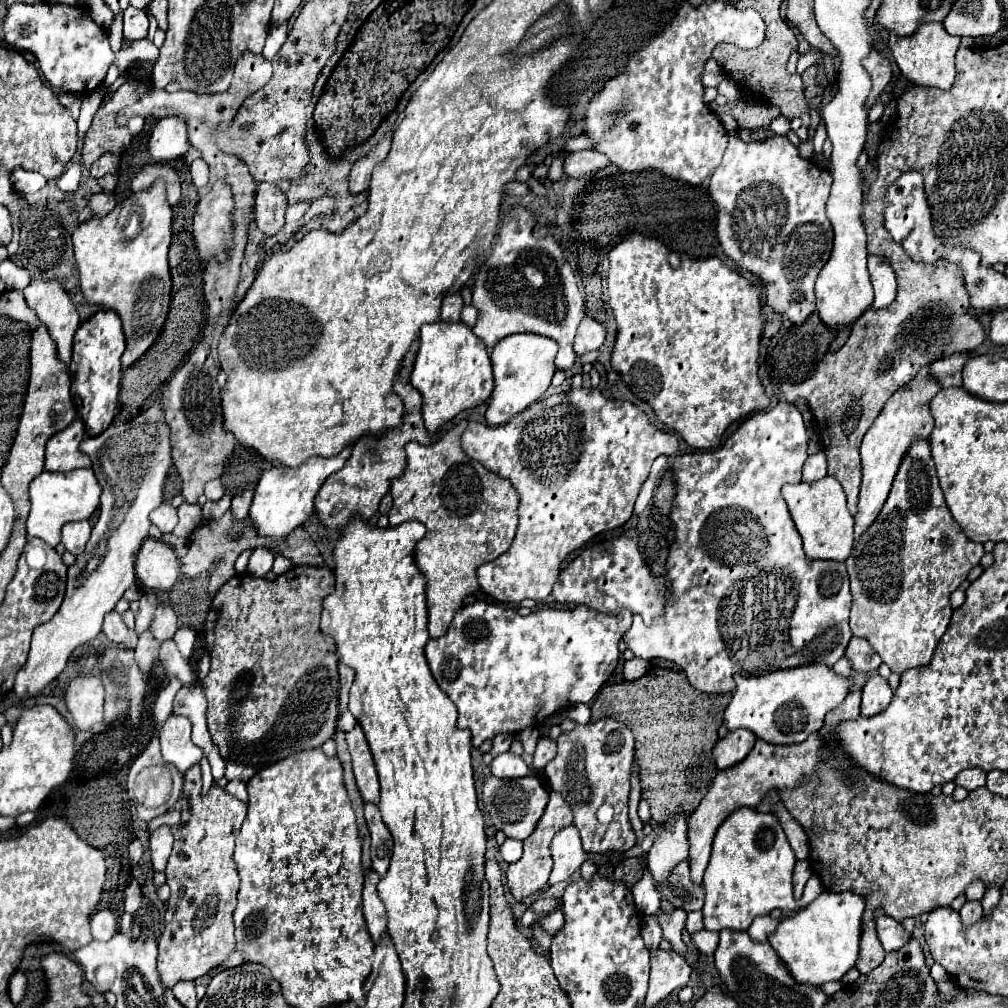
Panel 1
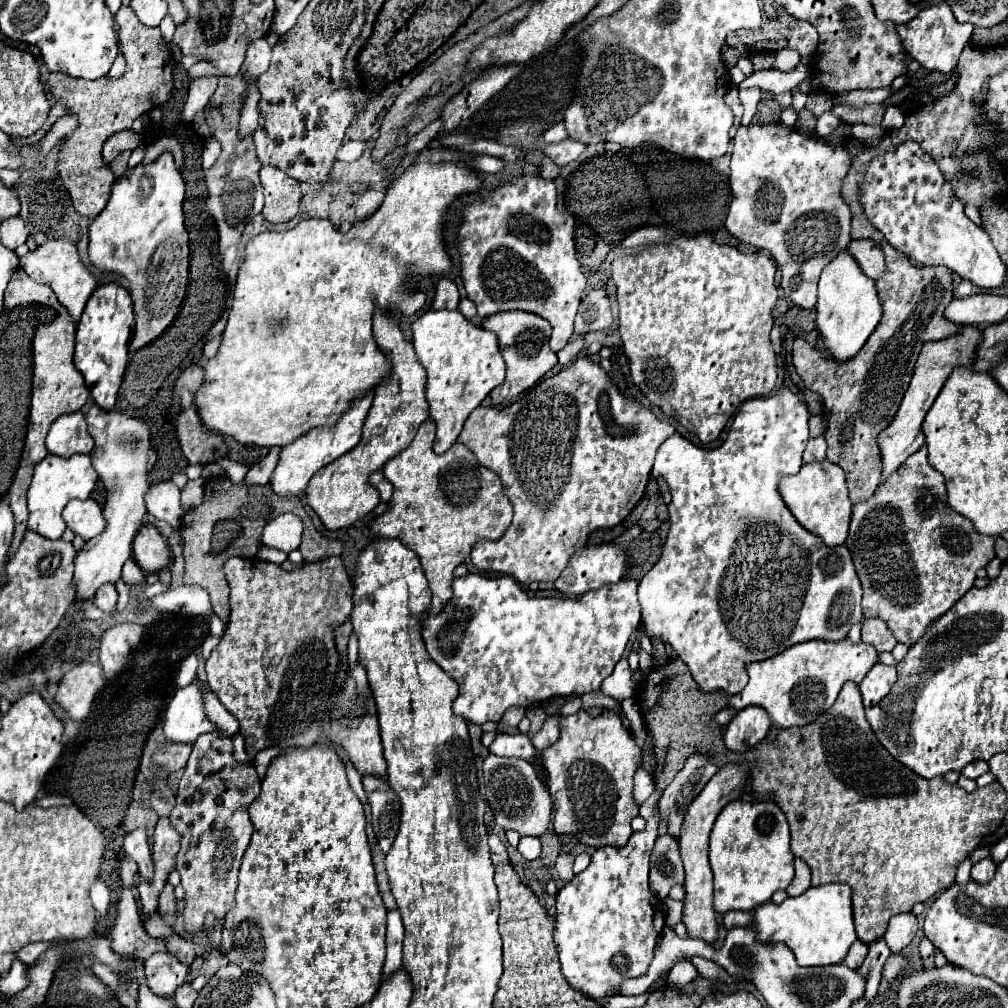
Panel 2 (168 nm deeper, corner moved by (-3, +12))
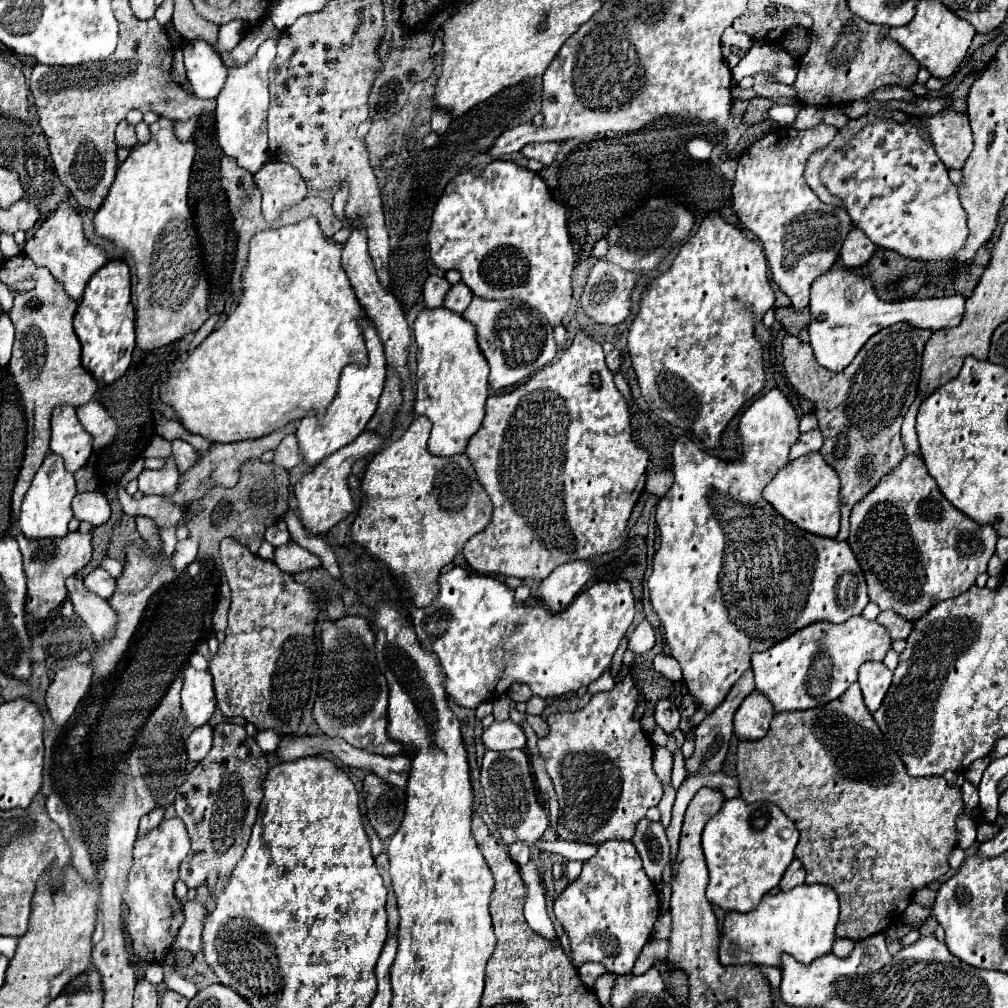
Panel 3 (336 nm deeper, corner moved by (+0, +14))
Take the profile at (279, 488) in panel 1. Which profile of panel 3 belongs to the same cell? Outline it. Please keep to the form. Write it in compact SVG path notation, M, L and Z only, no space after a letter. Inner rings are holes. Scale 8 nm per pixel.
M364 316L362 328L366 332L368 364L366 366L350 364L348 368L344 368L344 372L340 376L340 384L338 384L338 394L332 400L332 404L330 404L328 412L324 414L324 418L316 420L314 416L306 416L300 422L300 426L296 428L298 452L302 456L302 464L306 464L306 466L318 464L322 458L330 456L332 452L352 444L358 438L358 434L366 428L366 424L372 418L372 414L376 412L378 398L380 398L384 382L386 382L386 358L384 358L384 350L382 350L380 338L376 336L376 328L372 328L368 316Z

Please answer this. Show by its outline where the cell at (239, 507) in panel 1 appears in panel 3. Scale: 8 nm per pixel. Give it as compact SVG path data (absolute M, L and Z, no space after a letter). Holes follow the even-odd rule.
M288 434L276 448L274 448L274 458L272 464L276 468L290 470L300 462L300 454L296 454L296 436Z

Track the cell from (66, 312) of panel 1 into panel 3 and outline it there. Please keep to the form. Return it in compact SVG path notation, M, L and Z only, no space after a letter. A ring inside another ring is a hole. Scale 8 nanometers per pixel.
M62 202L56 212L52 212L44 222L42 226L36 230L36 234L26 240L26 246L24 246L24 254L36 264L36 266L44 266L50 270L50 274L64 286L66 294L80 302L82 298L82 292L88 284L88 280L94 276L94 272L98 272L98 268L102 268L106 264L106 254L104 250L100 250L98 246L90 244L86 238L84 238L84 232L82 232L82 220L78 216L78 212L68 204L68 202Z

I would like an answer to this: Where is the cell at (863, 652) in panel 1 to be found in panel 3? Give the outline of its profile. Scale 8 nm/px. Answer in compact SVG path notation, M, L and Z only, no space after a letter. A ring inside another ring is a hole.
M888 610L880 612L876 622L886 628L886 632L890 634L892 640L906 640L912 630L912 624L908 624L906 620L900 620L900 616L896 616L894 612L888 612Z

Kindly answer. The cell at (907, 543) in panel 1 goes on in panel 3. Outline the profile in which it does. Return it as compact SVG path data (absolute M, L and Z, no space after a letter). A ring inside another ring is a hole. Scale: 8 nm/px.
M906 454L872 492L854 504L846 542L862 566L870 602L916 622L928 612L928 606L954 598L976 584L978 574L988 568L996 540L992 526L980 526L942 496L920 454Z

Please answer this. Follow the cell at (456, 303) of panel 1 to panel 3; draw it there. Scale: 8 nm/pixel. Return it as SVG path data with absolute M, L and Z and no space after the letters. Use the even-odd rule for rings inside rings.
M428 276L424 284L424 302L428 308L440 308L444 306L444 298L452 286L444 276Z

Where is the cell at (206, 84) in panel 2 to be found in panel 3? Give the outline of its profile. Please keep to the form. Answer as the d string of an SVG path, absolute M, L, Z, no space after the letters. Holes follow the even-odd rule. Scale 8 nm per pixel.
M188 40L184 46L184 66L188 82L198 98L214 100L226 82L226 70L220 56L204 40Z

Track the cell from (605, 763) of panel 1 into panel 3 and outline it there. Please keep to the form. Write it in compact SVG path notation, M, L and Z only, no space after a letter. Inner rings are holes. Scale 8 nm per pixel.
M626 676L610 692L594 694L582 710L546 718L550 732L538 740L538 748L558 794L562 840L596 846L608 840L630 840L646 810L660 802L662 782L652 770L652 744L632 718L636 700L638 690Z

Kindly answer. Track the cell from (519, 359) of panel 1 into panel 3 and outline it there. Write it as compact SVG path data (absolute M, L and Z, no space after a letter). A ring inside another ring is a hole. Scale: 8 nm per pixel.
M472 300L468 310L462 314L468 322L472 322L478 330L478 344L484 358L490 364L490 386L494 392L512 388L522 382L536 370L544 368L556 358L556 342L552 336L552 326L542 320L534 310L526 308L520 302L504 302L504 300ZM506 322L506 334L500 330L500 324Z

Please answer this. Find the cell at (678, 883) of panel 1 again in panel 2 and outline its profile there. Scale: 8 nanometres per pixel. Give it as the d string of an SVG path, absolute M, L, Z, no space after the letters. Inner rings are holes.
M657 836L651 852L651 872L649 886L659 898L667 898L673 884L683 884L685 872L679 854L679 844L669 836Z

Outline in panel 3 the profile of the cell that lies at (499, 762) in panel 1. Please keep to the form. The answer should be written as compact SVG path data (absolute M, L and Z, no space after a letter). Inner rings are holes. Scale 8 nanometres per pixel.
M506 720L506 722L494 722L490 728L484 730L482 734L482 742L488 750L522 750L526 748L526 736L524 736L524 730L514 724L512 720Z

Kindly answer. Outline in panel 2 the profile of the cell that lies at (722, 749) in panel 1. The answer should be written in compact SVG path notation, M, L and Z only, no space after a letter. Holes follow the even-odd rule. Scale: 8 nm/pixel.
M747 706L727 724L723 742L733 752L747 752L767 736L769 728L771 718L761 706Z

